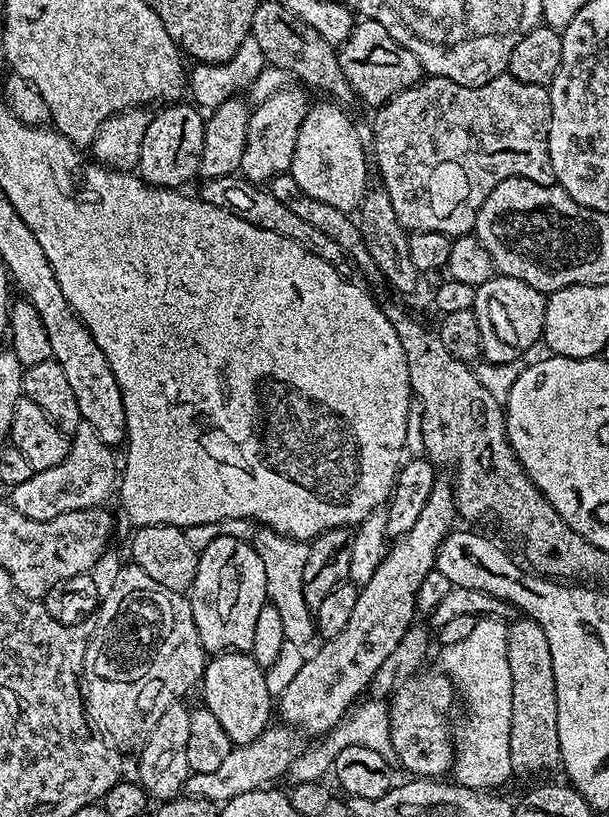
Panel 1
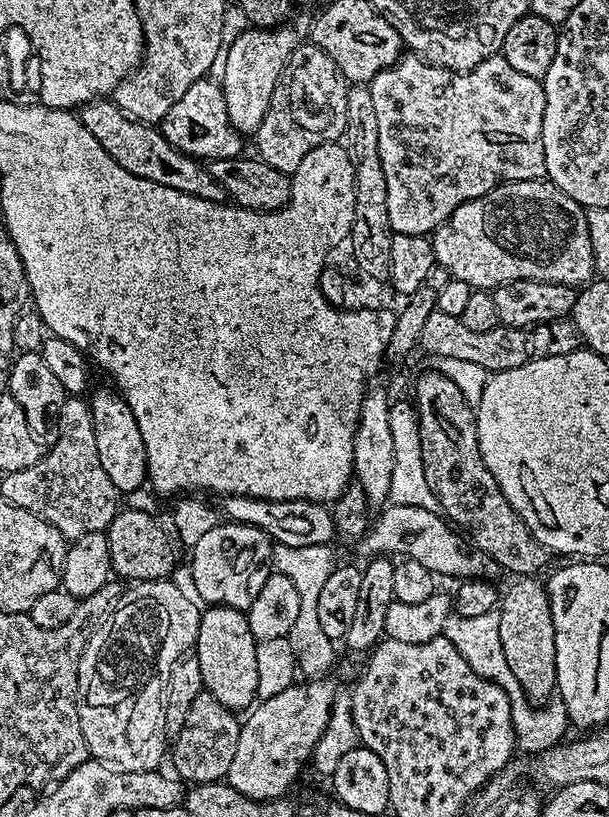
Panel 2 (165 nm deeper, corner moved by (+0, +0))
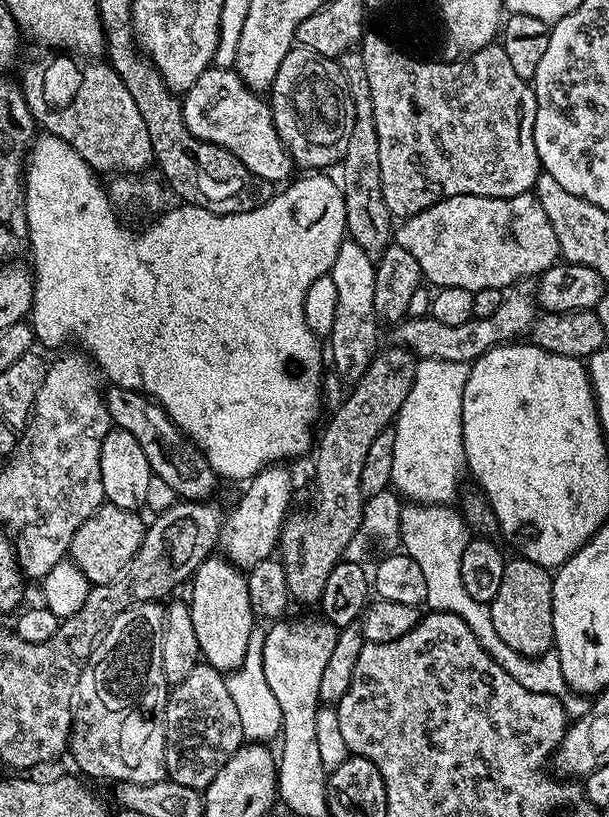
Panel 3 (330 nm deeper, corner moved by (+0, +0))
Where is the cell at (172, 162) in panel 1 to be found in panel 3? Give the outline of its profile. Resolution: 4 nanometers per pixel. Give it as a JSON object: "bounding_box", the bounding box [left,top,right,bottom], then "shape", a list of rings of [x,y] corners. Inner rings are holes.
{"bounding_box":[183,66,294,182],"shape":[[[213,66],[198,77],[198,82],[194,82],[188,92],[183,93],[184,125],[194,138],[216,144],[234,154],[246,170],[273,182],[287,181],[288,171],[293,171],[294,165],[276,133],[271,107],[260,100],[263,99],[245,87],[232,68]]]}

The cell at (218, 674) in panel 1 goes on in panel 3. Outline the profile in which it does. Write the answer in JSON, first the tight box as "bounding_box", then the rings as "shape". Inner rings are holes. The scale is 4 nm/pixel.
{"bounding_box":[190,558,254,674],"shape":[[[207,558],[201,561],[191,581],[190,609],[194,634],[198,634],[200,643],[200,655],[203,663],[209,664],[221,674],[232,674],[242,666],[254,627],[248,582],[238,575],[227,561]]]}

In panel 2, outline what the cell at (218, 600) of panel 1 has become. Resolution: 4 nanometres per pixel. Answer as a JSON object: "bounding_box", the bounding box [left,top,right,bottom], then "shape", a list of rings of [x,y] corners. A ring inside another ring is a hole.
{"bounding_box":[190,522,273,613],"shape":[[[221,522],[217,528],[211,528],[197,544],[191,545],[190,548],[190,552],[192,552],[192,584],[196,587],[197,592],[195,595],[201,601],[204,599],[205,605],[218,608],[237,608],[239,612],[247,613],[248,608],[258,597],[258,592],[262,590],[262,586],[266,585],[272,563],[273,547],[273,541],[268,539],[268,535],[249,524]]]}

